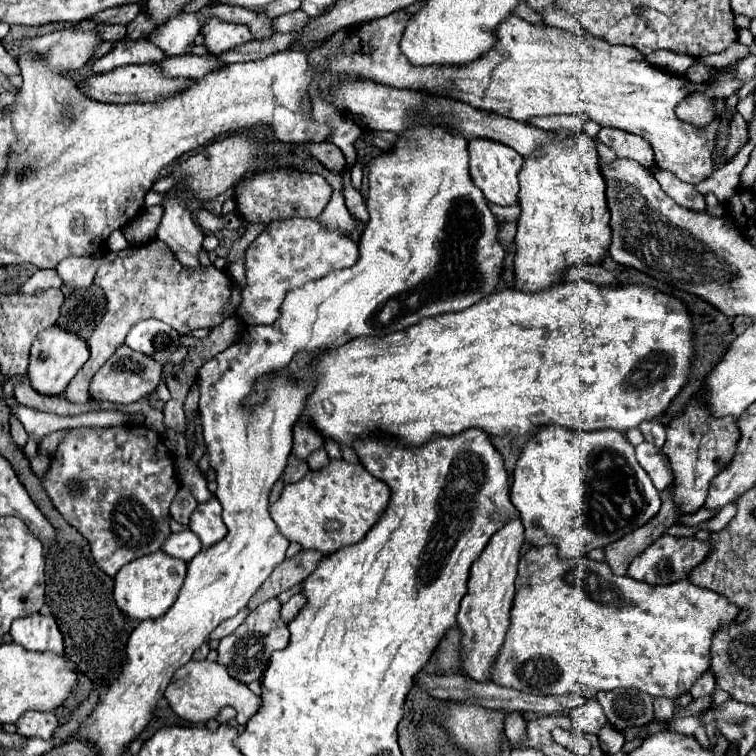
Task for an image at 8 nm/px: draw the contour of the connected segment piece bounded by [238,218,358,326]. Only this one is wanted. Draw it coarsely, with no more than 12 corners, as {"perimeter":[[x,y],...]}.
{"perimeter":[[318,220],[270,222],[244,254],[238,318],[270,324],[284,294],[358,260]]}

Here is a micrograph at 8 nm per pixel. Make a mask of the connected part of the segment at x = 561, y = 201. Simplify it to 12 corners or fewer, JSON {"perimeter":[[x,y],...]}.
{"perimeter":[[554,130],[522,162],[516,288],[610,246],[594,138]]}

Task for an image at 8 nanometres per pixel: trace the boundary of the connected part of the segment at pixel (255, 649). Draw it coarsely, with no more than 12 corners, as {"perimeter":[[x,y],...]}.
{"perimeter":[[268,600],[218,646],[242,684],[260,680],[288,644],[280,602]]}

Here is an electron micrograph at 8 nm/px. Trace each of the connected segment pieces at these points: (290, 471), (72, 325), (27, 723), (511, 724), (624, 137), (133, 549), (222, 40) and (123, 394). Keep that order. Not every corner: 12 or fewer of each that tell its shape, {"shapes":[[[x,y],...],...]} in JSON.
{"shapes":[[[288,456],[282,478],[286,484],[306,476],[306,460]],[[92,284],[72,292],[56,324],[88,340],[104,312]],[[24,712],[18,734],[50,738],[58,722],[52,712]],[[510,714],[506,738],[512,744],[526,742],[526,722],[522,714]],[[602,128],[598,140],[618,158],[654,164],[654,152],[644,138],[618,128]],[[138,424],[66,430],[42,486],[110,576],[180,488]],[[208,20],[210,54],[254,40],[248,26]],[[120,346],[94,374],[90,398],[138,402],[162,366]]]}

